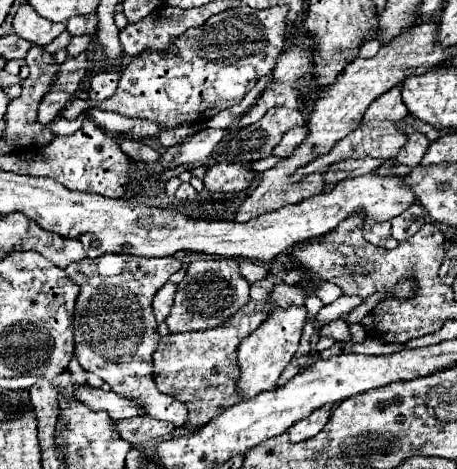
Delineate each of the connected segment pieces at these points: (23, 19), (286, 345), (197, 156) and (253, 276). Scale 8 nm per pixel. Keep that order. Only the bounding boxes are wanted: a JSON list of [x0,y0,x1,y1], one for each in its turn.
[[14,3,66,45],[238,307,308,399],[170,129,226,167],[240,259,268,285]]

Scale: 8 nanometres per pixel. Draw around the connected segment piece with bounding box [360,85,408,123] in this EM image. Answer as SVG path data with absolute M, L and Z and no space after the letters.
M402 85L390 89L386 95L380 95L378 99L374 99L370 103L370 107L366 109L360 123L364 123L364 121L384 121L384 119L394 119L394 121L404 119L408 115L408 109L402 107L400 89L402 89Z

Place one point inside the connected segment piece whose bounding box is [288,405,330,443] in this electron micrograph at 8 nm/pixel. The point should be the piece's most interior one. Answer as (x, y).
(308, 427)

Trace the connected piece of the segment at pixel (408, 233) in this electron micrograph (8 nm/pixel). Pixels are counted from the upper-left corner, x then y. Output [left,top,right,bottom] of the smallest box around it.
[390,203,426,241]

